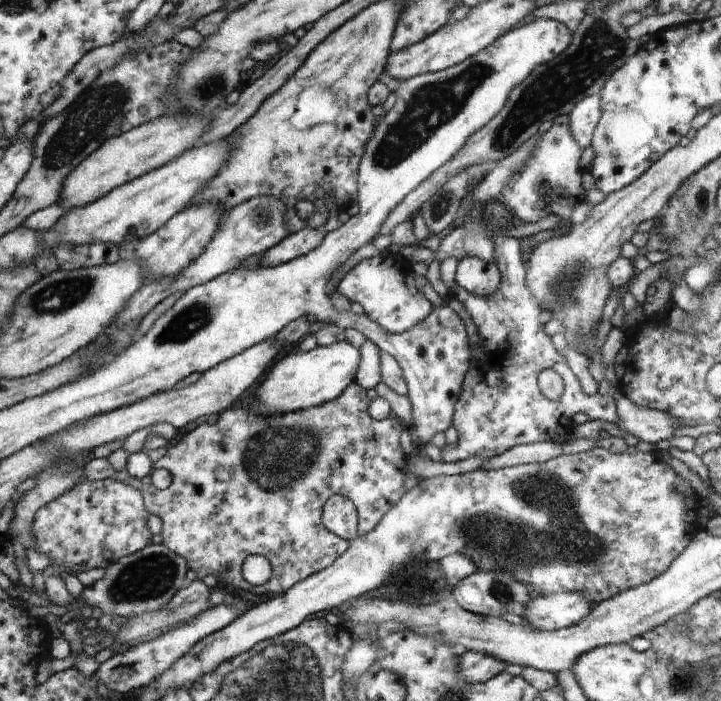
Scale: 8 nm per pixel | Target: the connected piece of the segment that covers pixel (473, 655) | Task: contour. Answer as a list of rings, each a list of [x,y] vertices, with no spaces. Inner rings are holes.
[[[466,651],[460,660],[458,660],[458,668],[460,668],[460,676],[468,682],[468,684],[478,684],[478,682],[486,683],[490,679],[503,674],[506,668],[506,662],[496,660],[490,654],[480,654],[480,652]]]

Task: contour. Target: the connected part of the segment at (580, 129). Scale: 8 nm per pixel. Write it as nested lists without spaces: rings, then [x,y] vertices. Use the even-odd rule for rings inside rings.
[[[600,95],[586,97],[568,110],[568,126],[580,148],[590,148],[592,134],[600,120]]]

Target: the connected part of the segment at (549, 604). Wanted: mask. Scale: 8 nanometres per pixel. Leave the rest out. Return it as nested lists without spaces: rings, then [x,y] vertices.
[[[580,592],[550,593],[532,597],[522,617],[534,630],[555,631],[578,624],[591,608]]]

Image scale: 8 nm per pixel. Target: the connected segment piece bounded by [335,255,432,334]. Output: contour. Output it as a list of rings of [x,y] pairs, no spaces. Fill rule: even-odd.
[[[375,256],[361,260],[337,284],[336,289],[350,302],[358,302],[366,316],[392,334],[410,330],[432,312],[430,301],[416,288],[414,274],[394,264],[391,256]]]

